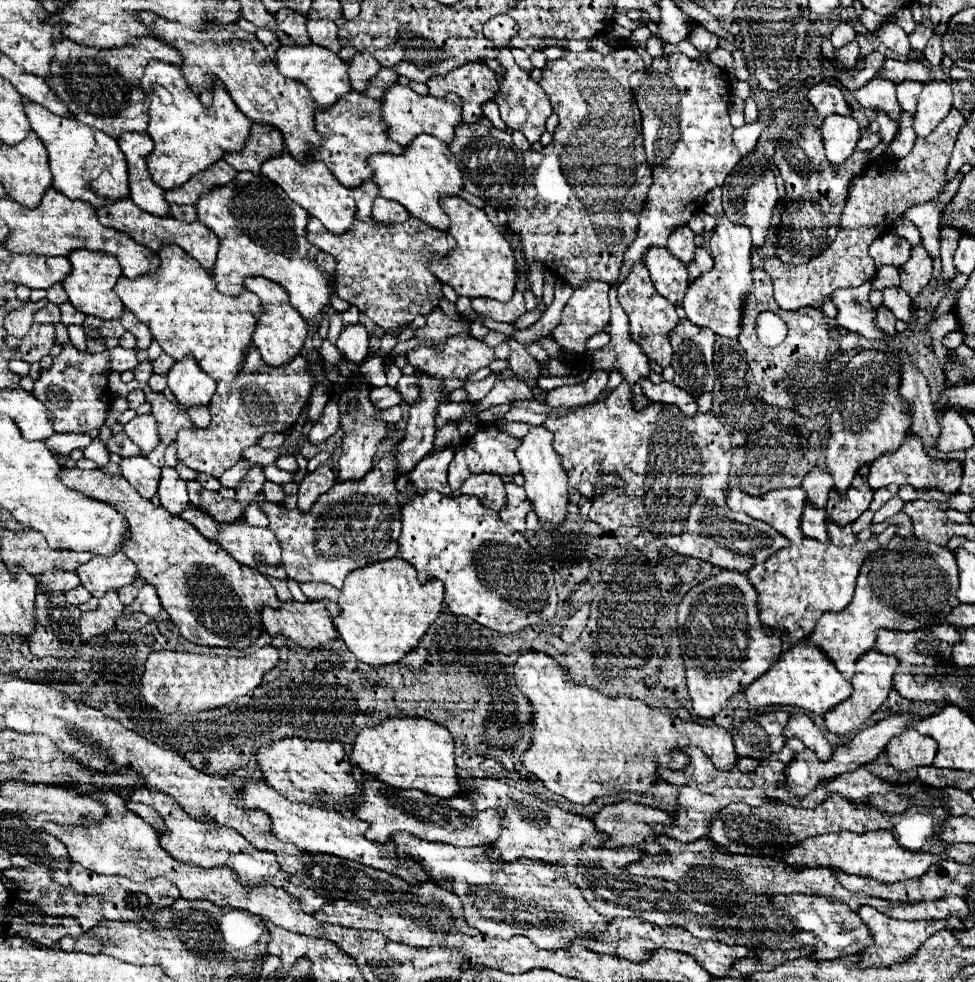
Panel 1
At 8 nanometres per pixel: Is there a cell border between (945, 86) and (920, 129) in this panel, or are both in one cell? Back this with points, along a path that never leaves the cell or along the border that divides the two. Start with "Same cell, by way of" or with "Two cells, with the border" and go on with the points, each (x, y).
Same cell, by way of (930, 107)

